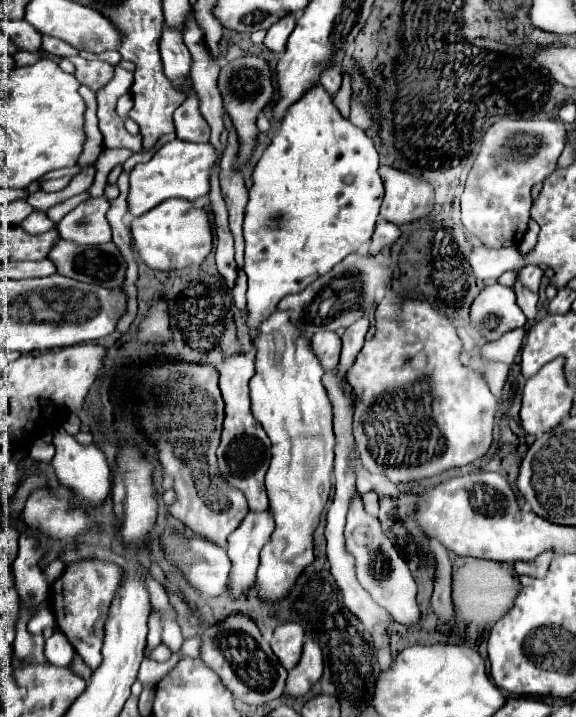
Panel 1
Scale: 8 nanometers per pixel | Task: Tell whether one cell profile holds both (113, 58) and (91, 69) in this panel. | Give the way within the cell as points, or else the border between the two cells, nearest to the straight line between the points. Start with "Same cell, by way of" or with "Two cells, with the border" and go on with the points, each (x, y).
Two cells, with the border (78, 55), (81, 56), (81, 58), (84, 58), (85, 60), (102, 60), (108, 62), (109, 64), (112, 64), (115, 67)

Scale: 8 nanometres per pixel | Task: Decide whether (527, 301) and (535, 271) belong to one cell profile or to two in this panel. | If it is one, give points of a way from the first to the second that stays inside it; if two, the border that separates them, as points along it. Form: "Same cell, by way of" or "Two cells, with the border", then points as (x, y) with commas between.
Two cells, with the border (518, 281), (521, 281), (523, 283), (523, 286), (525, 288), (528, 288), (528, 291), (537, 293)

